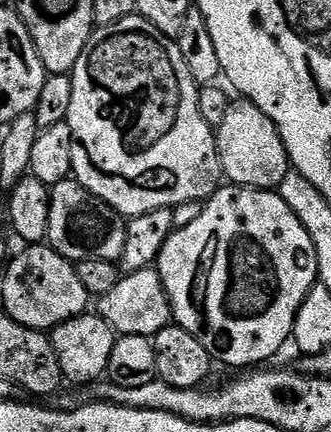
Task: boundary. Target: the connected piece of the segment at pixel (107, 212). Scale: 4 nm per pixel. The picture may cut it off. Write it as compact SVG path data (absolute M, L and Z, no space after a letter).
M71 178L53 185L48 210L49 247L71 262L80 260L121 261L126 237L126 220L112 206L93 196L83 184Z

